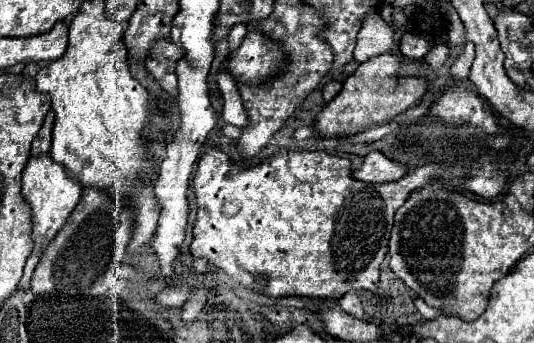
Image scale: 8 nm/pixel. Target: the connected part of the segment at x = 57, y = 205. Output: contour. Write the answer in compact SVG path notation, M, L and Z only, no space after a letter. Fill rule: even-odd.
M42 154L42 156L30 156L30 160L28 160L28 164L26 164L24 172L22 172L22 194L24 194L26 202L30 204L30 208L34 212L34 218L32 218L34 250L26 260L24 276L20 280L20 284L18 284L18 288L24 290L24 292L30 292L30 280L32 280L34 268L36 268L36 264L40 260L40 252L56 236L56 232L64 226L66 218L70 216L70 212L78 204L78 200L82 196L82 184L78 184L76 178L70 178L66 174L64 166L56 164L48 154ZM40 236L44 236L44 238L40 238Z

